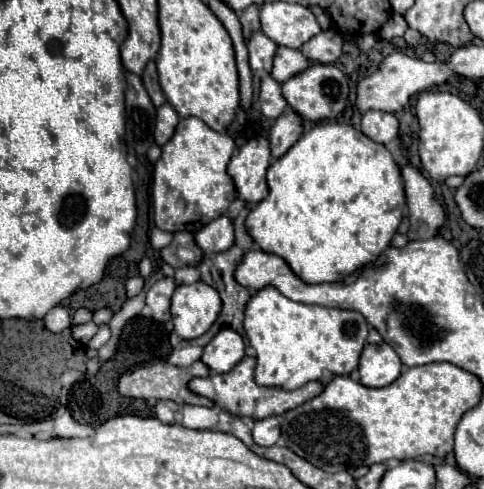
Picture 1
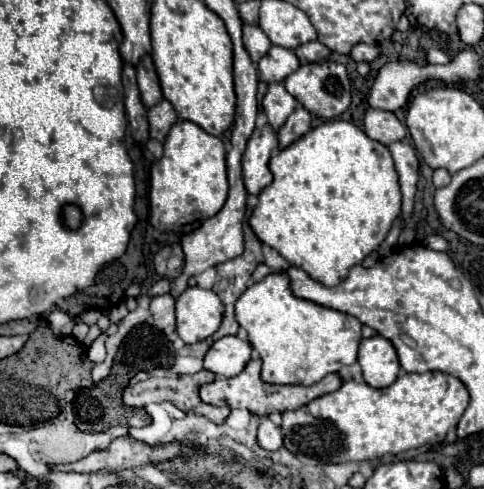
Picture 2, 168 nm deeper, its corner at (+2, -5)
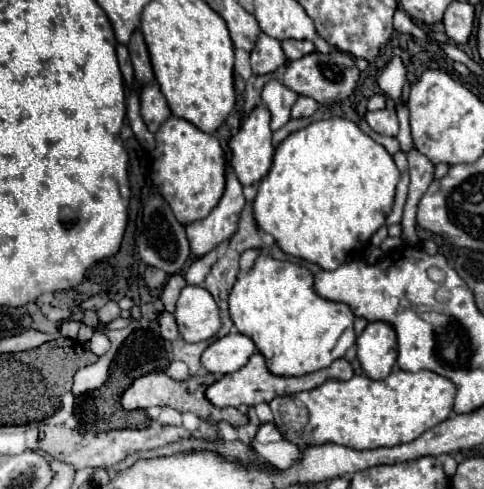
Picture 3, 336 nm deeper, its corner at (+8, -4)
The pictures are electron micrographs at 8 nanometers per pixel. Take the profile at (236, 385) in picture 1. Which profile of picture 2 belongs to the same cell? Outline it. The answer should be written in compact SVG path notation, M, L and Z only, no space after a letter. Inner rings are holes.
M250 360L246 364L246 368L232 378L222 378L218 376L214 382L204 384L200 388L200 398L206 404L214 404L214 406L228 406L228 408L246 408L248 412L256 414L256 416L270 416L272 412L286 412L286 410L298 410L302 406L306 406L308 402L330 394L334 390L340 388L342 380L338 378L338 374L328 374L326 378L322 378L318 384L312 386L276 386L276 384L266 384L260 380L260 360Z

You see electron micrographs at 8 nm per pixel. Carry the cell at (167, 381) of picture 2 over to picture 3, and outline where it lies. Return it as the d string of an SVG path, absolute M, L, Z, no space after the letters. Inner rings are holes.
M148 373L140 379L136 379L128 389L126 393L122 395L122 407L132 411L132 409L148 409L148 407L154 407L154 405L168 405L168 407L174 407L174 409L180 409L180 411L192 411L196 413L198 417L206 419L206 421L226 421L230 425L246 425L248 423L248 417L244 413L240 413L238 409L218 409L214 407L208 399L206 399L206 389L214 383L216 379L212 377L212 373L206 373L206 375L194 375L186 381L174 381L170 379L166 373Z

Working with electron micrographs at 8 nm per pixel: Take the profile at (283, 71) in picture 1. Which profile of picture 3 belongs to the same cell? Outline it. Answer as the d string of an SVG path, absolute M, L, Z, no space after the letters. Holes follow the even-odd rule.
M260 33L250 53L250 63L252 63L254 75L274 73L278 67L286 63L286 55L280 47L280 41L274 37L268 37L266 33Z

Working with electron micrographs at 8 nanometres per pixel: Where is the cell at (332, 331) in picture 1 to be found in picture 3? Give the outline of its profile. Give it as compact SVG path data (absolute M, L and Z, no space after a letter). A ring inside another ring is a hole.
M258 255L252 269L238 277L228 297L230 317L236 329L248 335L260 353L266 357L266 365L274 375L298 377L306 373L314 373L318 369L328 367L332 361L344 357L344 353L354 345L354 313L346 303L330 301L320 297L314 291L314 275L300 263L278 261L268 255Z

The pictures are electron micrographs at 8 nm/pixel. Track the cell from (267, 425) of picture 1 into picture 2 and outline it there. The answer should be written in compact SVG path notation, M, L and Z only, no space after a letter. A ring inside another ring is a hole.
M264 418L258 426L258 444L264 450L278 450L282 448L282 432L280 426L276 426L272 420Z

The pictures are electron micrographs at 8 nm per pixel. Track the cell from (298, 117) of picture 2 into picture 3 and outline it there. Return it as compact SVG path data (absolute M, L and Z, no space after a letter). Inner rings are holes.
M300 95L298 101L296 101L294 107L292 107L292 117L294 117L294 119L310 117L310 115L314 115L314 113L318 111L318 107L320 107L318 101L314 101L312 97L304 97L304 95Z

